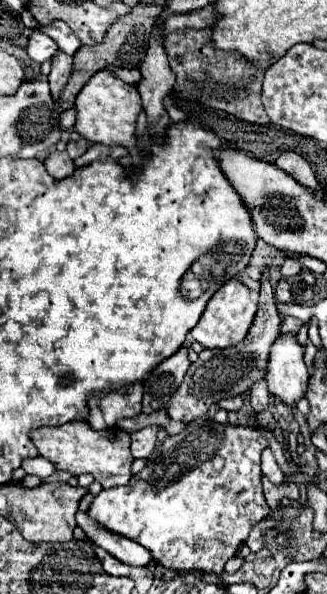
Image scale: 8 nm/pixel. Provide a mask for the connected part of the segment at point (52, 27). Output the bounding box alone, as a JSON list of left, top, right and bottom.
[38,22,82,54]

